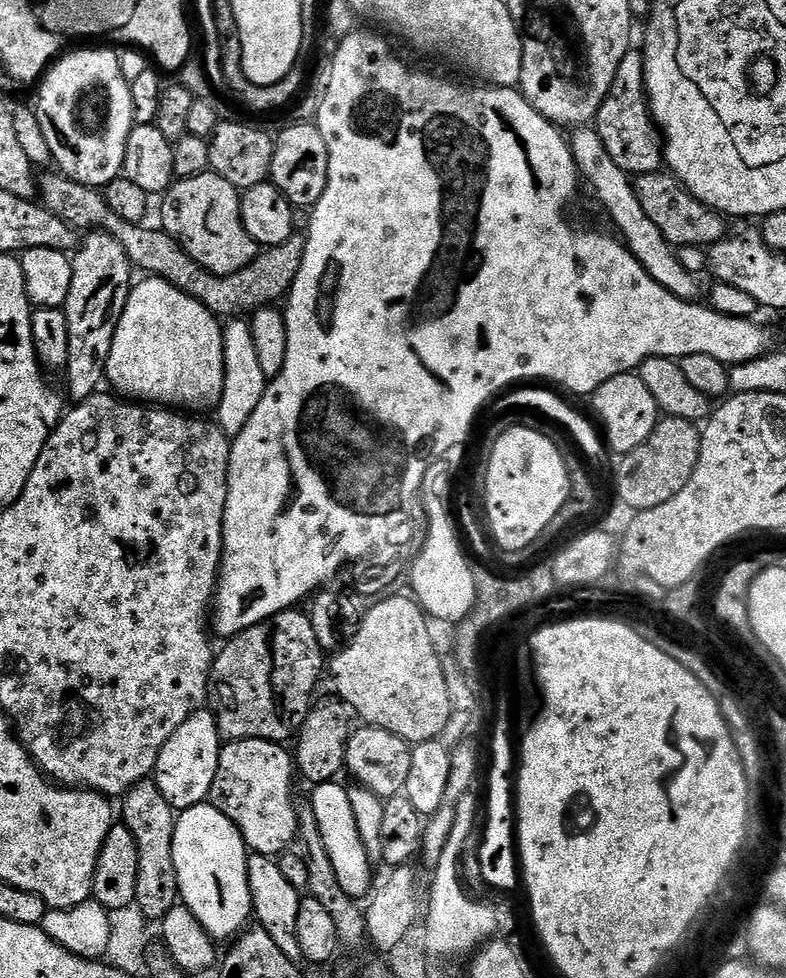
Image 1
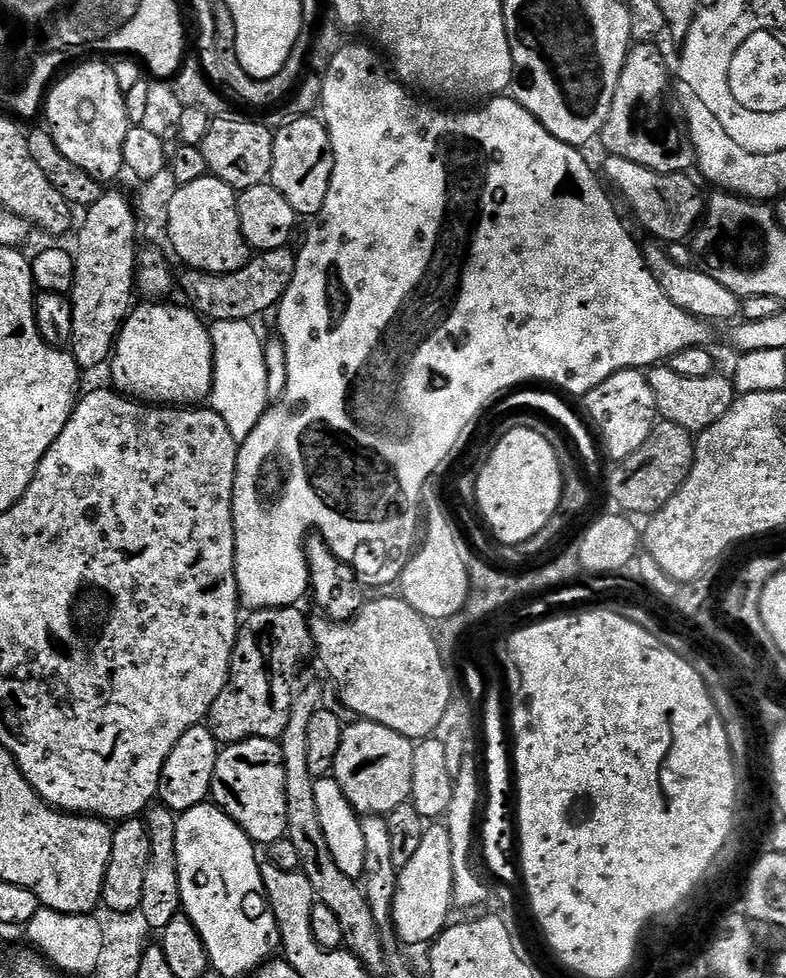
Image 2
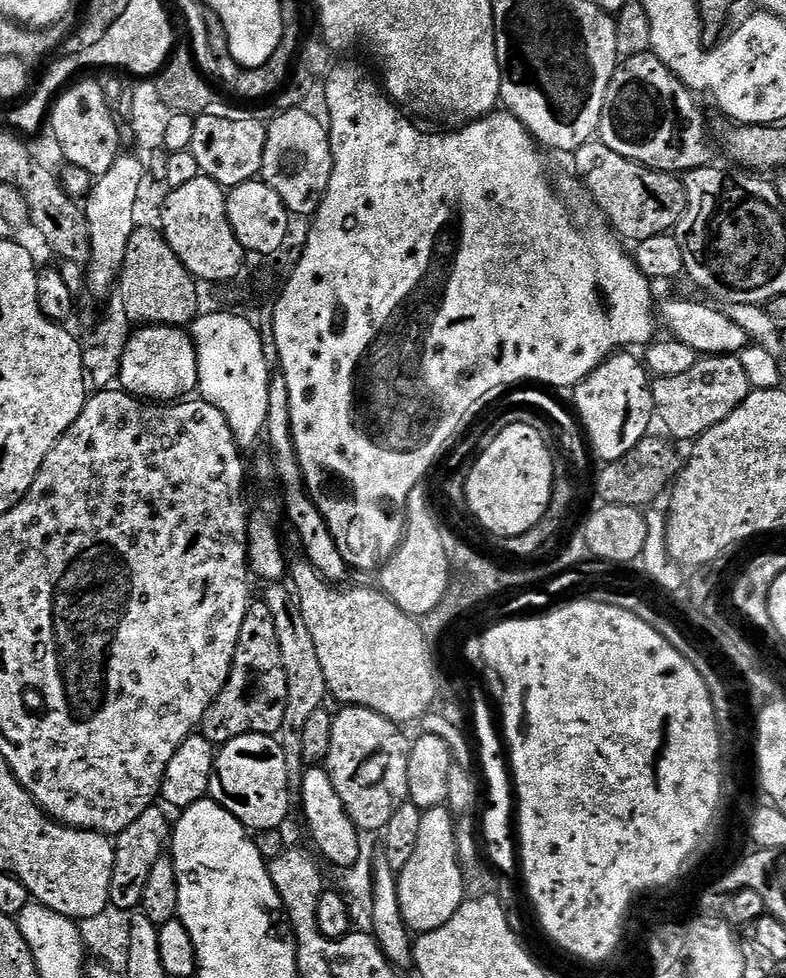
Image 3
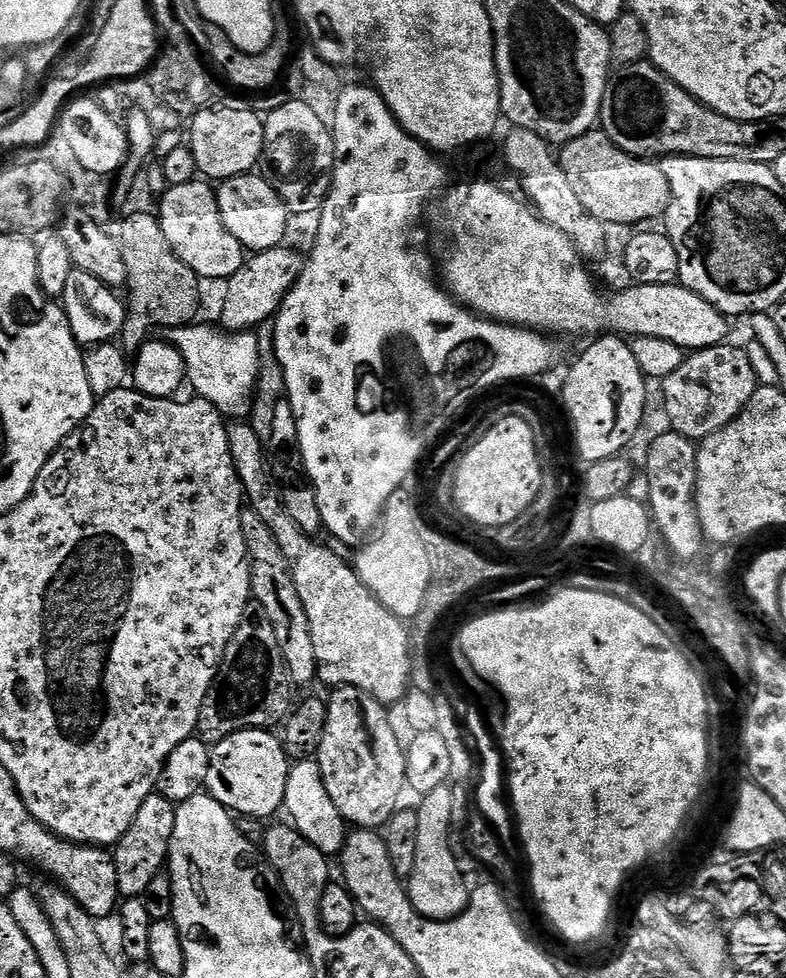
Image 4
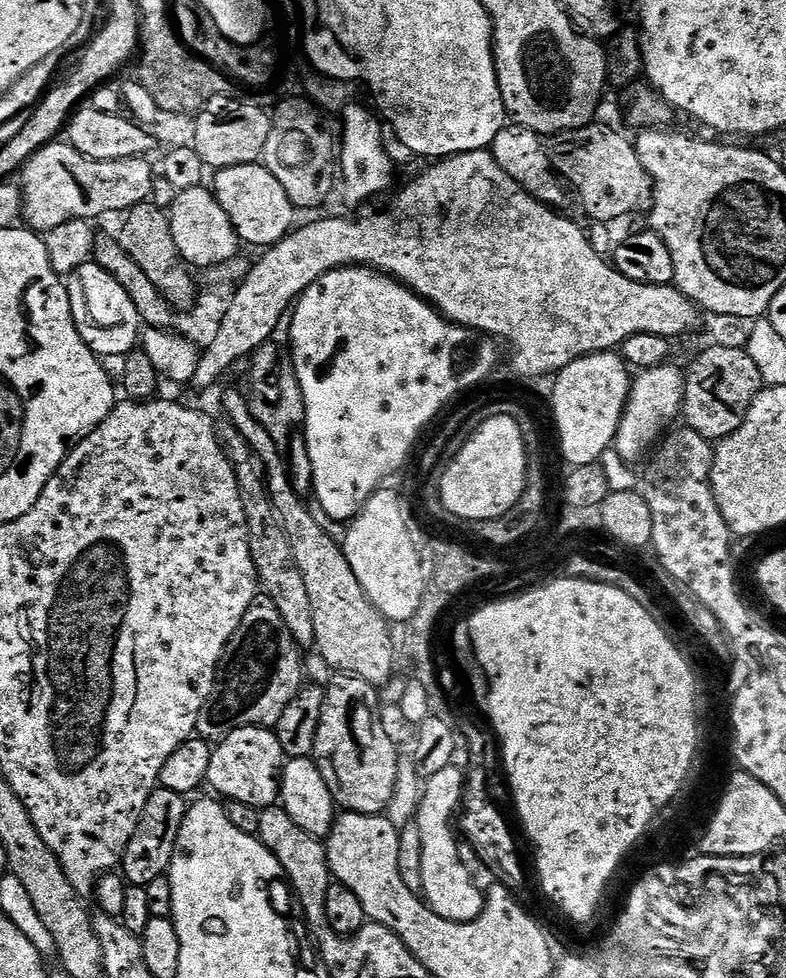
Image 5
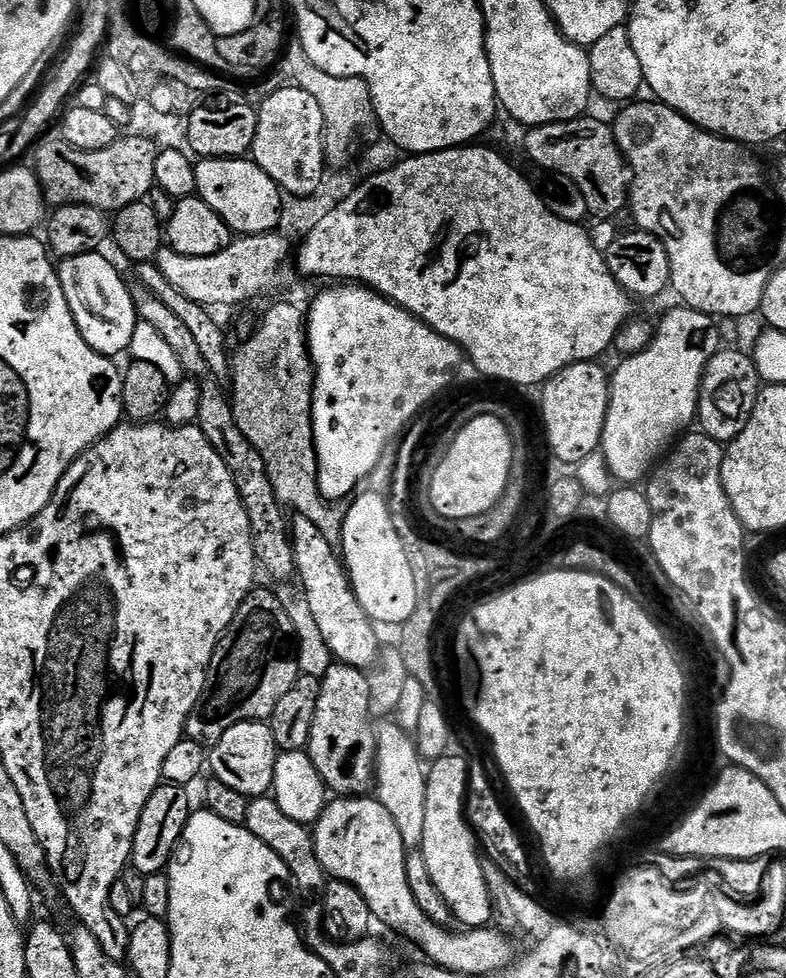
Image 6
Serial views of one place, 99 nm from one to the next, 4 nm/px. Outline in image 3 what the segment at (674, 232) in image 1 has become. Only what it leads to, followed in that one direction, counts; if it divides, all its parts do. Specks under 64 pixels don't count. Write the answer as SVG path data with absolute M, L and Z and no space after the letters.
M599 142L582 145L574 153L574 160L576 172L580 175L585 190L592 195L593 202L609 220L607 223L617 237L639 242L646 238L663 236L671 233L672 227L680 219L685 219L688 196L684 192L683 179L677 178L673 173L659 172L630 158L622 158L622 154L614 154L610 146Z

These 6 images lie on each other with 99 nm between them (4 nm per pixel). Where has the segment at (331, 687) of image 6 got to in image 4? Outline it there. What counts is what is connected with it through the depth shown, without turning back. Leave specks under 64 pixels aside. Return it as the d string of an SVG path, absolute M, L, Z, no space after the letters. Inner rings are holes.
M337 687L327 701L328 721L322 734L320 751L314 759L320 765L322 782L330 802L338 806L345 825L356 830L380 830L401 807L406 793L406 751L396 737L388 717L389 709L357 688ZM353 824L353 825L352 825Z

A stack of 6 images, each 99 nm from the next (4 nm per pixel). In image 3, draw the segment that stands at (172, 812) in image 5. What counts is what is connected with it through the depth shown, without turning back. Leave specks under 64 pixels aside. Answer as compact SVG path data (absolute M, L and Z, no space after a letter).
M153 806L142 810L126 830L122 830L115 837L114 847L114 874L110 874L110 898L109 905L126 913L140 908L142 898L146 894L146 882L150 882L150 870L154 870L154 862L165 855L170 844L170 820L169 813L163 807Z

